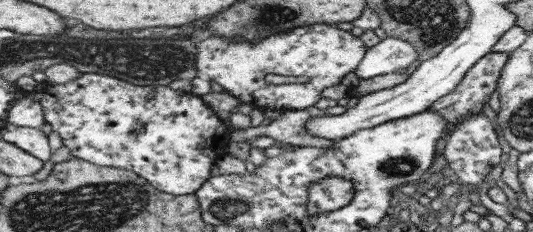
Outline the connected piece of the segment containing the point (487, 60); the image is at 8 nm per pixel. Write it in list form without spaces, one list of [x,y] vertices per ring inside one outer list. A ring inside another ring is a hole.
[[[502,51],[486,53],[480,60],[469,66],[468,71],[465,72],[460,83],[456,85],[453,91],[446,93],[432,104],[429,104],[428,109],[435,109],[436,113],[440,113],[449,133],[468,113],[482,112],[481,107],[483,107],[483,103],[487,102],[489,95],[496,90],[500,69],[504,66],[508,55],[509,53],[503,53]]]

